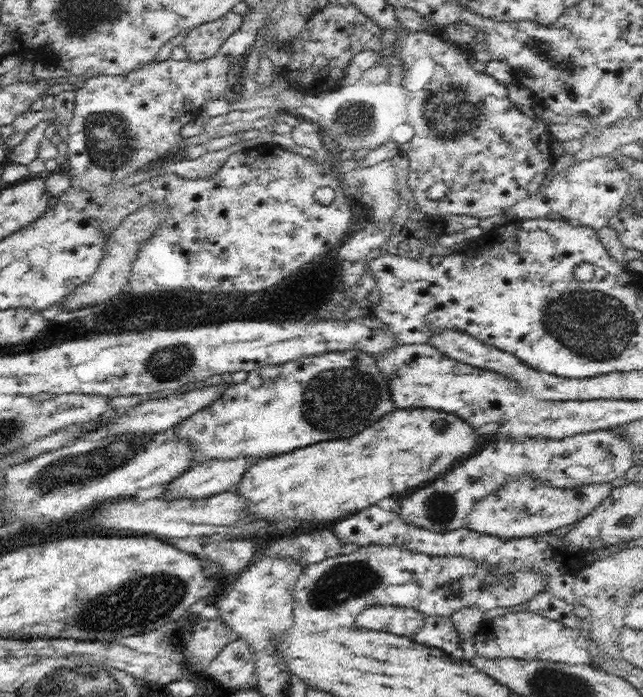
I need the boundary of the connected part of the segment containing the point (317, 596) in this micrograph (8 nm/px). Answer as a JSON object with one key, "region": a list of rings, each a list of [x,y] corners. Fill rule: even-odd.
{"region":[[[393,544],[352,547],[340,556],[307,566],[298,575],[294,586],[294,628],[302,634],[328,632],[338,626],[348,628],[348,624],[372,604],[406,604],[419,612],[451,619],[460,608],[474,602],[476,606],[486,606],[480,598],[482,594],[478,594],[478,586],[482,586],[486,575],[480,560],[462,554],[430,555]],[[456,594],[464,602],[442,602]]]}

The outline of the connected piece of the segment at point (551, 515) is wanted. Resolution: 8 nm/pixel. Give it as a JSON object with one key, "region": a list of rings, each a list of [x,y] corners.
{"region":[[[531,473],[508,479],[494,492],[481,498],[468,514],[465,526],[482,534],[498,538],[528,538],[560,533],[586,518],[614,488],[613,481],[582,486],[553,487]]]}

